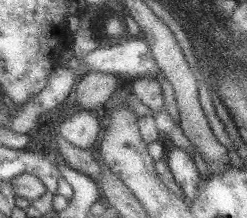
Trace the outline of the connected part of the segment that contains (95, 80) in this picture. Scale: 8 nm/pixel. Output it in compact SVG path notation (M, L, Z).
M92 71L82 76L74 94L82 109L100 112L116 88L118 88L117 75Z

